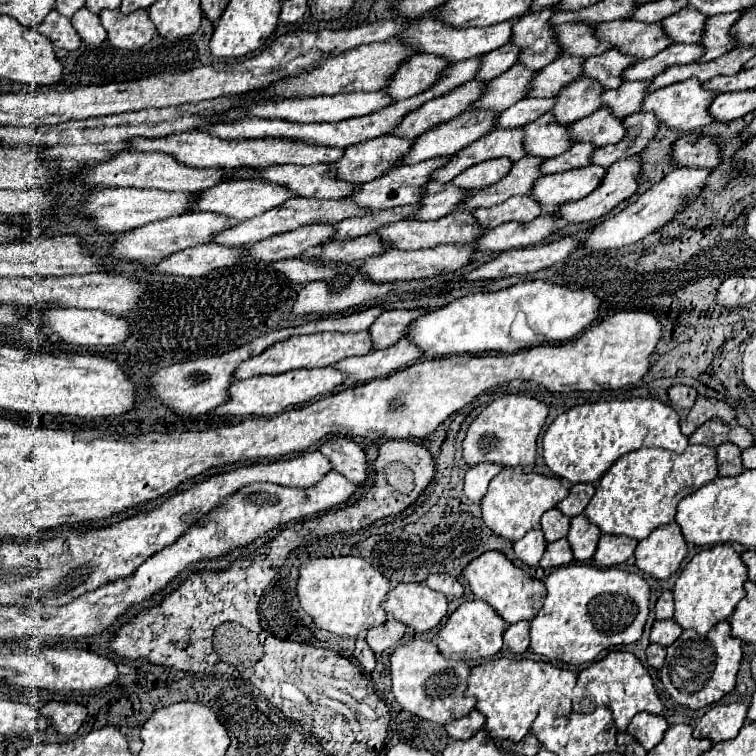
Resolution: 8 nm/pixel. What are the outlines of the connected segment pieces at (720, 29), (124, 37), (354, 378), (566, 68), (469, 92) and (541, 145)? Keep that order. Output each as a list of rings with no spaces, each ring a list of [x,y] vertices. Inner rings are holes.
[[[740,11],[738,13],[724,13],[724,15],[714,15],[714,17],[708,17],[706,23],[704,23],[704,33],[702,33],[702,39],[700,39],[700,45],[704,49],[700,61],[712,61],[724,53],[728,53],[734,45],[728,37],[728,29],[732,27],[732,23],[740,17]]]
[[[104,9],[104,13],[100,13],[100,21],[108,33],[110,43],[118,49],[140,49],[156,33],[146,9],[138,9],[130,15],[120,13],[118,9]]]
[[[406,339],[390,345],[388,349],[372,351],[368,355],[348,357],[344,361],[336,361],[334,369],[346,375],[348,383],[364,383],[370,379],[392,375],[394,371],[410,365],[420,357],[420,351]]]
[[[560,57],[546,65],[544,69],[536,71],[536,75],[530,81],[530,87],[526,91],[526,97],[552,97],[556,95],[564,85],[572,83],[574,79],[580,77],[580,65],[584,59],[580,57]]]
[[[468,81],[468,83],[474,83],[474,85],[464,83],[452,89],[450,93],[430,99],[418,109],[406,113],[402,121],[396,127],[392,127],[388,135],[396,135],[400,139],[412,139],[412,137],[418,137],[420,131],[430,129],[432,125],[438,125],[440,121],[450,121],[452,117],[464,113],[468,105],[476,101],[476,97],[480,95],[480,89],[484,89],[484,83],[476,83],[476,81]]]
[[[544,113],[536,121],[522,125],[520,129],[524,133],[522,147],[526,155],[548,159],[548,157],[556,157],[564,153],[572,145],[572,141],[568,141],[566,127],[556,125],[550,113]]]

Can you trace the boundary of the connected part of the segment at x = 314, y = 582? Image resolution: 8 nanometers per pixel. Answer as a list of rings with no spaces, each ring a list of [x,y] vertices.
[[[310,557],[300,565],[296,585],[300,607],[314,619],[316,627],[348,637],[356,637],[360,631],[386,621],[386,611],[380,603],[388,589],[388,579],[362,557]]]

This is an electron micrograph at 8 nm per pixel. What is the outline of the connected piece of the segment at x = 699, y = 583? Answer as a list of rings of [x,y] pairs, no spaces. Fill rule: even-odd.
[[[730,545],[708,547],[698,555],[694,555],[692,561],[686,565],[686,569],[680,573],[674,585],[674,597],[672,597],[672,591],[664,591],[660,595],[660,599],[654,605],[654,615],[656,619],[672,619],[674,615],[674,621],[682,629],[708,633],[712,625],[732,615],[738,601],[746,595],[744,593],[746,579],[748,579],[746,565]],[[674,601],[676,601],[676,611],[674,611]]]

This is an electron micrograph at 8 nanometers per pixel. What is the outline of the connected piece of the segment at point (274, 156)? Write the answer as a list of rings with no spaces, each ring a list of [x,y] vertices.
[[[174,133],[162,139],[146,139],[146,137],[132,137],[128,141],[130,151],[162,151],[180,161],[188,167],[198,169],[238,169],[238,167],[270,167],[270,165],[284,165],[284,163],[296,163],[296,165],[314,165],[314,163],[328,163],[340,159],[340,149],[322,147],[322,145],[304,145],[296,141],[220,141],[216,137],[208,137],[208,133]]]

